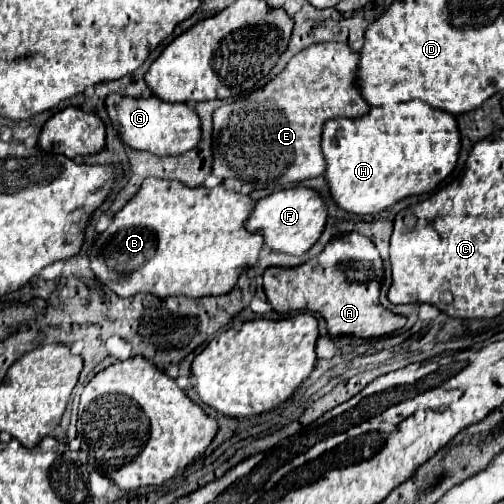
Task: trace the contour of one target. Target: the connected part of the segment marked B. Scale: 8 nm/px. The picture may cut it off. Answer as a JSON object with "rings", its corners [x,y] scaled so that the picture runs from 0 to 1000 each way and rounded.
{"rings":[[[290,353],[278,377],[258,393],[258,401],[222,429],[218,448],[194,464],[187,484],[175,496],[179,532],[198,563],[234,587],[266,587],[274,579],[306,583],[306,587],[433,587],[452,583],[476,540],[500,524],[508,524],[516,496],[524,488],[520,468],[496,464],[484,452],[488,433],[500,421],[500,393],[448,377],[440,369],[429,373],[373,373],[353,365],[353,357],[313,357]]]}

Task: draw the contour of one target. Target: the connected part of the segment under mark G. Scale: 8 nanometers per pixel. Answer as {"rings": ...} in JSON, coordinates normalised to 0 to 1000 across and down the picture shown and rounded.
{"rings":[[[218,187],[210,194],[210,222],[218,242],[234,250],[234,266],[262,298],[302,302],[310,310],[349,310],[389,294],[397,278],[397,238],[373,206],[321,202],[310,190],[258,194],[242,187]]]}

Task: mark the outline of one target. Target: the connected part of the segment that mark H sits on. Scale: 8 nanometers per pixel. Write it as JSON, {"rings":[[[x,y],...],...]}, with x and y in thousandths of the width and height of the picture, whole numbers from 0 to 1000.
{"rings":[[[810,198],[778,210],[742,210],[730,218],[730,226],[710,234],[651,238],[639,258],[639,302],[647,317],[643,353],[651,361],[659,397],[687,421],[726,429],[750,425],[806,389],[857,381],[877,357],[885,357],[909,317],[913,266],[897,226],[829,198]]]}

